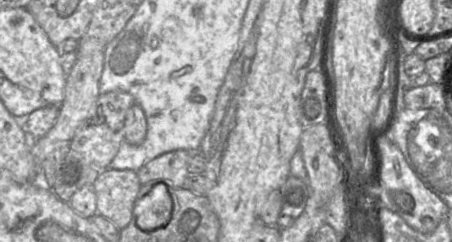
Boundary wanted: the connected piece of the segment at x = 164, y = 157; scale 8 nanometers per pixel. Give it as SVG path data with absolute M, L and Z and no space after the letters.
M179 149L163 153L150 160L136 172L141 185L152 180L165 179L171 181L175 187L184 187L192 153Z

